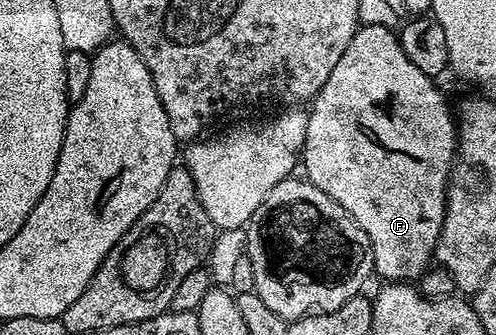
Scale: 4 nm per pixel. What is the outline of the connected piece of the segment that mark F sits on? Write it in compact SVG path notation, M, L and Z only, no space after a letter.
M361 25L356 35L347 43L347 51L343 51L343 56L339 58L339 63L335 63L335 71L327 75L327 83L317 92L307 112L309 122L307 123L307 135L305 136L305 148L303 150L304 176L323 195L335 199L343 211L357 226L365 232L369 240L369 251L371 254L371 265L377 273L389 283L409 283L420 278L423 270L430 264L437 248L437 240L441 234L441 224L445 214L445 191L451 176L451 170L455 164L455 154L457 152L457 127L455 124L455 113L449 110L449 105L445 102L443 94L437 90L438 82L434 78L423 75L407 55L403 55L401 38L392 28L387 26Z

